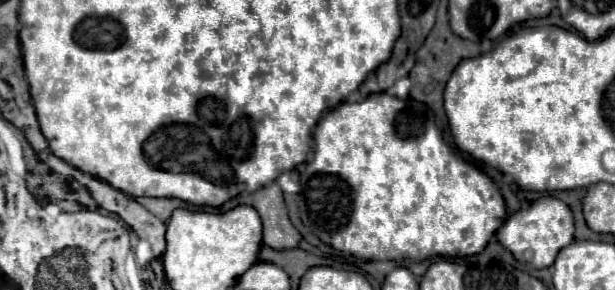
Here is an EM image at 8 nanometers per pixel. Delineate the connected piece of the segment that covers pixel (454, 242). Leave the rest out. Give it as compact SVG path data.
M373 93L361 103L341 103L341 107L319 119L313 141L314 157L307 163L301 191L305 201L299 205L301 221L337 251L377 261L423 261L437 255L465 257L481 253L505 221L505 201L495 183L449 149L435 127L433 113L419 101L401 101L387 93Z

